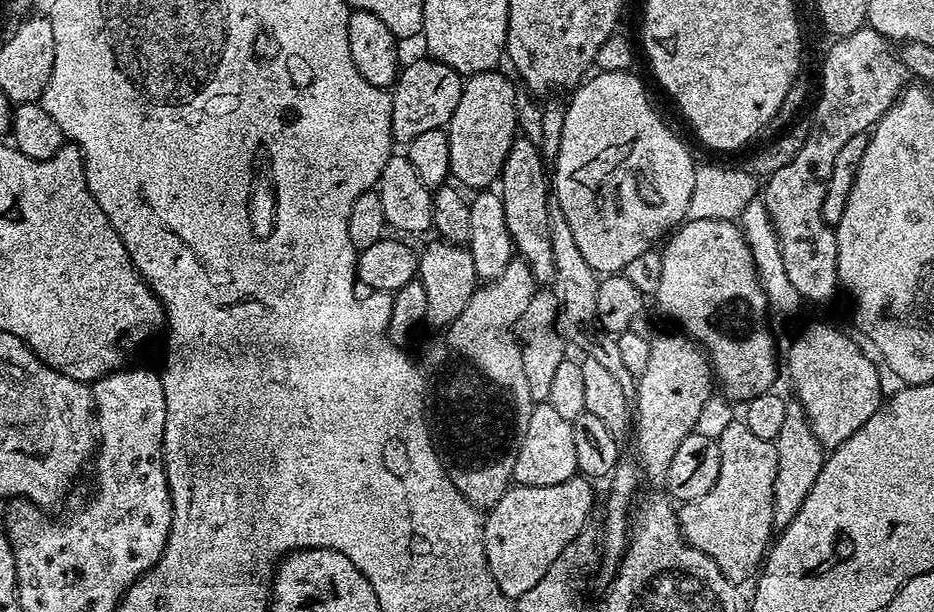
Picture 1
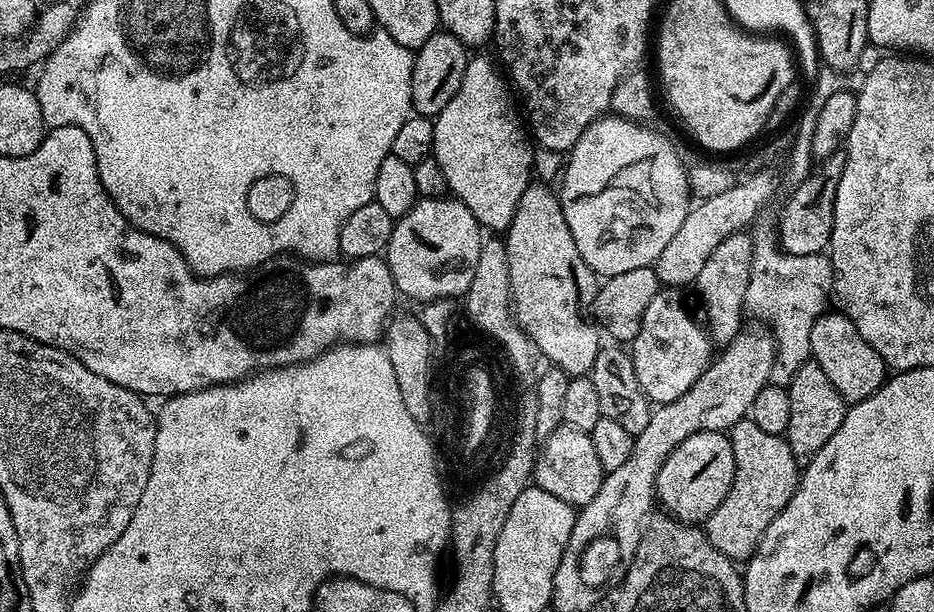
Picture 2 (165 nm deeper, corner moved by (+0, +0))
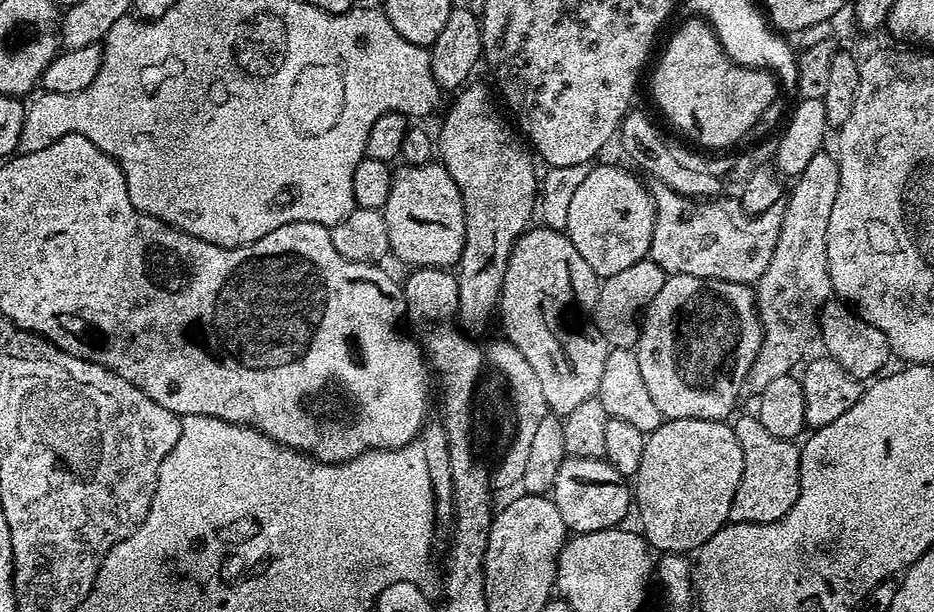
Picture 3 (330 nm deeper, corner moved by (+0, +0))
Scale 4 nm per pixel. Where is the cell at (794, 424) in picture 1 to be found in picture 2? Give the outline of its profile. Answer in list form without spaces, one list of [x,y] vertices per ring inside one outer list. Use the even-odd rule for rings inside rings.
[[[815,362],[802,365],[787,389],[790,394],[790,426],[786,439],[797,461],[807,462],[822,450],[822,446],[826,446],[826,442],[830,442],[830,438],[834,438],[834,430],[842,426],[846,401],[838,394],[834,382],[822,374],[822,366]]]

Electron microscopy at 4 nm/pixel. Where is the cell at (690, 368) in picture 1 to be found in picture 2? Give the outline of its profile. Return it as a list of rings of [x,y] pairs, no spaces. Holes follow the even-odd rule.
[[[744,230],[732,233],[724,242],[719,243],[698,273],[694,290],[700,295],[700,304],[704,307],[703,319],[708,334],[717,345],[727,346],[742,331],[740,319],[746,316],[744,299],[750,283],[753,256],[753,237]]]

